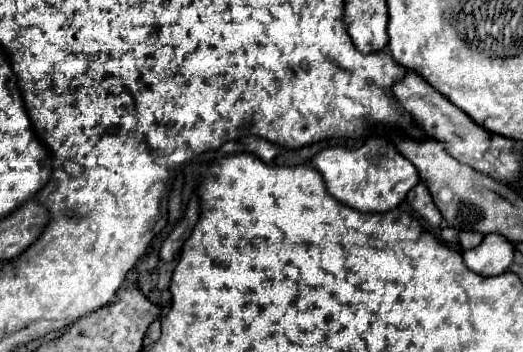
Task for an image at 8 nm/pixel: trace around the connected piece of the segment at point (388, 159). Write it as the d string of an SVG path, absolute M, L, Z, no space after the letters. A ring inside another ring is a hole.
M379 137L367 139L359 149L345 146L329 146L313 157L313 165L321 171L327 191L341 203L359 211L385 213L395 209L407 193L419 183L419 173L411 161L407 161L397 147Z

